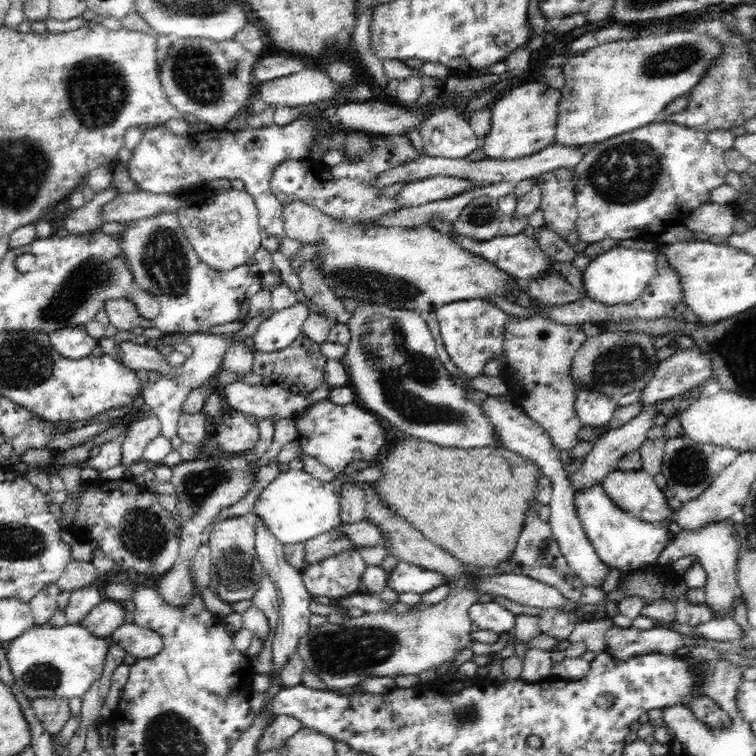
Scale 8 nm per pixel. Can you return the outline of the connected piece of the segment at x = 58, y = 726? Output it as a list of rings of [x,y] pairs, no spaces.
[[[40,697],[31,700],[31,707],[44,730],[51,735],[60,732],[70,718],[69,699]]]

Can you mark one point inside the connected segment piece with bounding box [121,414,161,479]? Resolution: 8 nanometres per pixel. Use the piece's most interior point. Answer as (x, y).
(136, 436)

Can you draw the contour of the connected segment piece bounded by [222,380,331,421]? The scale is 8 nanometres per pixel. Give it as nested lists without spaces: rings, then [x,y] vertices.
[[[242,380],[233,382],[223,389],[224,400],[231,409],[239,410],[248,416],[255,416],[259,420],[263,418],[273,418],[274,420],[282,420],[282,418],[294,418],[297,414],[304,411],[306,407],[312,404],[328,399],[328,393],[331,391],[331,386],[325,382],[316,387],[310,396],[300,396],[292,394],[288,390],[284,390],[278,385],[248,385]]]

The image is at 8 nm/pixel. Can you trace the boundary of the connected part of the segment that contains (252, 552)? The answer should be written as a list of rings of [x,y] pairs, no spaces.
[[[250,514],[217,521],[210,530],[212,591],[229,604],[252,600],[264,575],[262,562],[255,548],[255,523]]]

